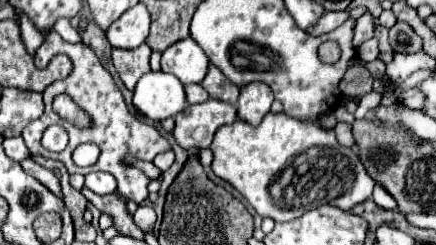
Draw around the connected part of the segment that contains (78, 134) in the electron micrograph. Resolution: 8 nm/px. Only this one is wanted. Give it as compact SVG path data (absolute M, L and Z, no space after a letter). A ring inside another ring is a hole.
M50 32L48 38L44 40L44 44L36 50L34 62L36 62L38 68L46 68L48 62L50 62L54 56L58 56L58 54L66 54L66 56L72 60L72 72L70 72L64 80L56 80L56 82L52 82L50 86L46 86L46 90L42 92L42 94L44 94L44 114L42 114L38 120L34 120L30 126L26 126L24 132L22 132L22 138L24 138L30 154L32 154L32 156L40 154L40 156L46 156L46 158L52 158L52 160L60 160L70 174L72 174L72 172L84 174L84 168L80 168L80 166L74 164L72 152L74 152L80 144L84 144L84 142L94 142L94 144L100 146L102 152L100 152L98 162L96 162L94 166L86 168L86 172L90 172L90 170L110 172L110 174L116 178L116 182L118 182L118 194L124 196L126 200L134 200L134 202L140 204L142 200L148 198L148 188L146 188L146 186L148 186L150 180L148 180L148 176L146 176L142 170L138 170L138 168L120 166L120 160L122 160L126 154L136 156L138 160L154 160L156 154L170 150L168 140L166 140L154 126L144 124L144 122L140 122L138 118L134 118L134 116L130 114L130 110L128 110L128 106L126 106L126 102L124 102L118 86L114 84L114 78L112 78L110 72L100 64L98 56L92 52L90 46L86 46L84 42L70 44L70 42L62 40L60 34ZM58 94L68 94L68 96L90 116L92 126L90 126L90 128L78 128L78 126L74 126L72 122L62 120L56 112L52 110L52 100L54 100L54 96L58 96ZM52 124L62 125L68 130L68 136L70 136L70 144L68 144L66 150L60 152L60 154L48 152L48 150L42 148L40 142L34 142L34 138L42 138L42 132L44 132L48 126L52 126Z

